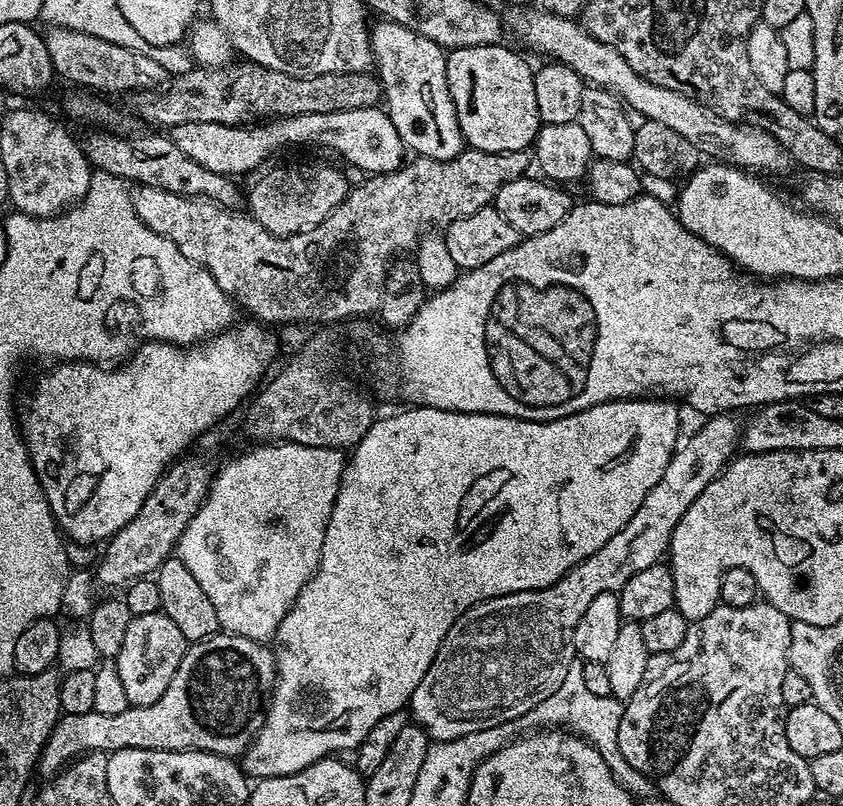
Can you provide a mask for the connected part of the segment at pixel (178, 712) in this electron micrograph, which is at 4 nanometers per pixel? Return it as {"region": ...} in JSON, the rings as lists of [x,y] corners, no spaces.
{"region":[[[217,634],[209,640],[197,640],[185,651],[178,670],[174,670],[174,678],[170,678],[170,686],[166,686],[166,694],[162,694],[158,702],[150,702],[150,706],[137,708],[129,706],[122,710],[122,714],[98,714],[92,711],[90,714],[61,715],[40,752],[39,775],[44,775],[44,778],[56,776],[72,761],[88,752],[111,754],[127,748],[213,752],[229,758],[243,757],[244,751],[264,725],[266,701],[275,687],[276,658],[267,643],[231,634]]]}

